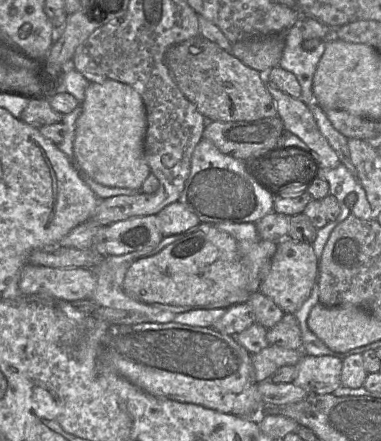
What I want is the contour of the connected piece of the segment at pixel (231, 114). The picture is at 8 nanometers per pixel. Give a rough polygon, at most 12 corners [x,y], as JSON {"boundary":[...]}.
{"boundary":[[201,34],[164,63],[212,121],[277,115],[264,74]]}

